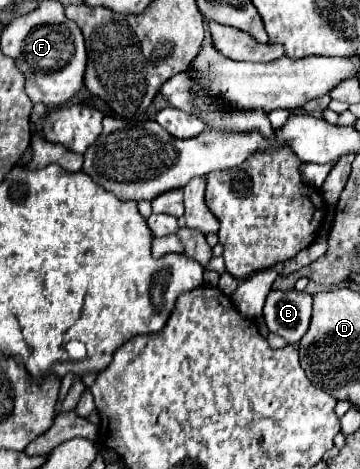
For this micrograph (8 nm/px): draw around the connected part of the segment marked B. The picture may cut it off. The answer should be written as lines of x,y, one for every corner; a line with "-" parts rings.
271,290
263,308
269,332
279,334
289,344
297,344
309,328
313,298
297,290

